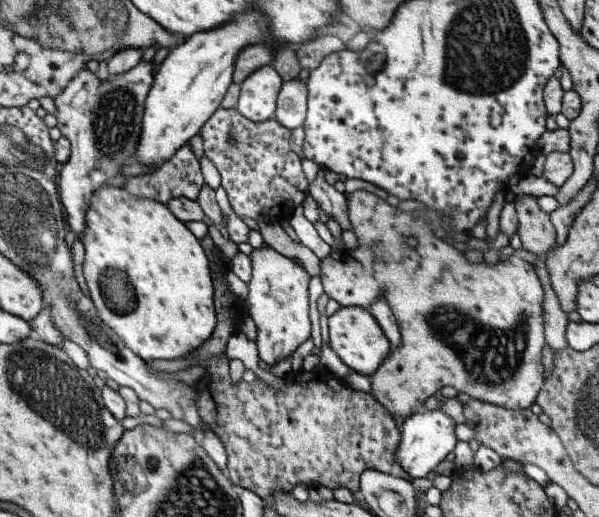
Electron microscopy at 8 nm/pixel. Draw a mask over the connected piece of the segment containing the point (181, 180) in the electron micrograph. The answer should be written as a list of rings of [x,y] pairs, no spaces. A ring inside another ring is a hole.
[[[189,141],[165,163],[161,165],[157,171],[153,173],[145,173],[139,177],[131,177],[131,179],[123,179],[121,183],[121,191],[125,191],[127,195],[135,197],[135,199],[153,199],[155,203],[165,205],[169,199],[189,199],[189,201],[197,201],[199,191],[203,189],[203,175],[199,171],[199,159],[195,157],[195,153],[191,151]]]

